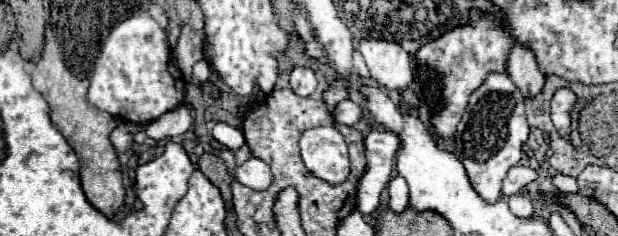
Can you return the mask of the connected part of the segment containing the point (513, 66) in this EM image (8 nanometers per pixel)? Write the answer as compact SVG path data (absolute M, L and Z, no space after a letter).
M513 43L507 55L507 73L511 75L511 79L515 81L515 85L521 89L525 97L537 95L545 83L537 67L535 53L521 43Z

